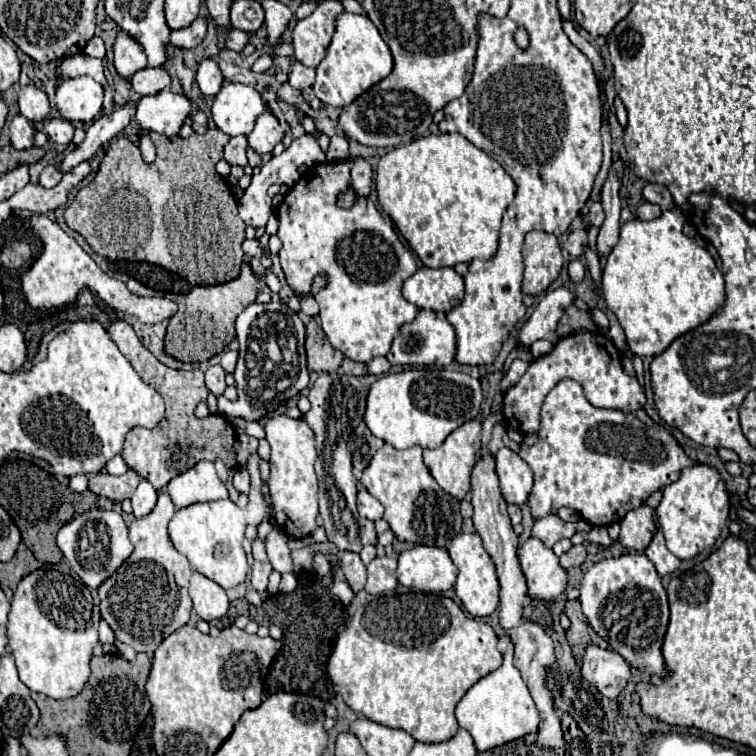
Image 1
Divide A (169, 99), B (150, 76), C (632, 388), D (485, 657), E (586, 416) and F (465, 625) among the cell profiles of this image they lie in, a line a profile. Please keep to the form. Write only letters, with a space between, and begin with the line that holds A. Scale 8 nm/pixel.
A
B
C
D F
E

